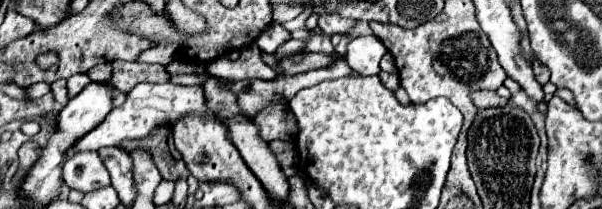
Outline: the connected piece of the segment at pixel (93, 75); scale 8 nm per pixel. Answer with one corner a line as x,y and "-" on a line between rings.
111,63
99,64
91,68
87,75
93,82
109,83
111,80
112,65

